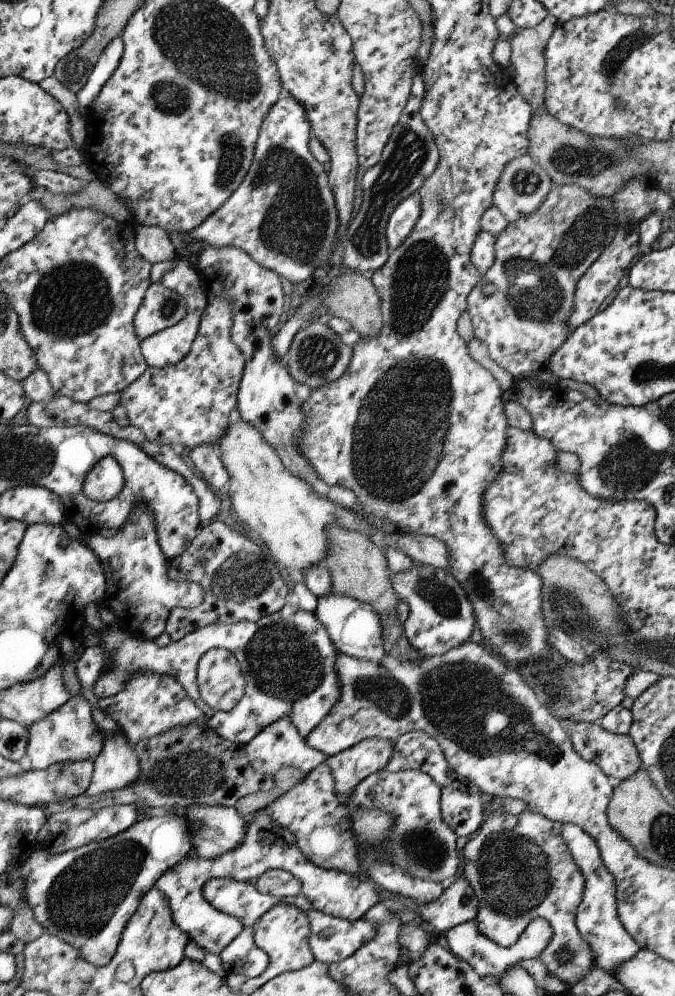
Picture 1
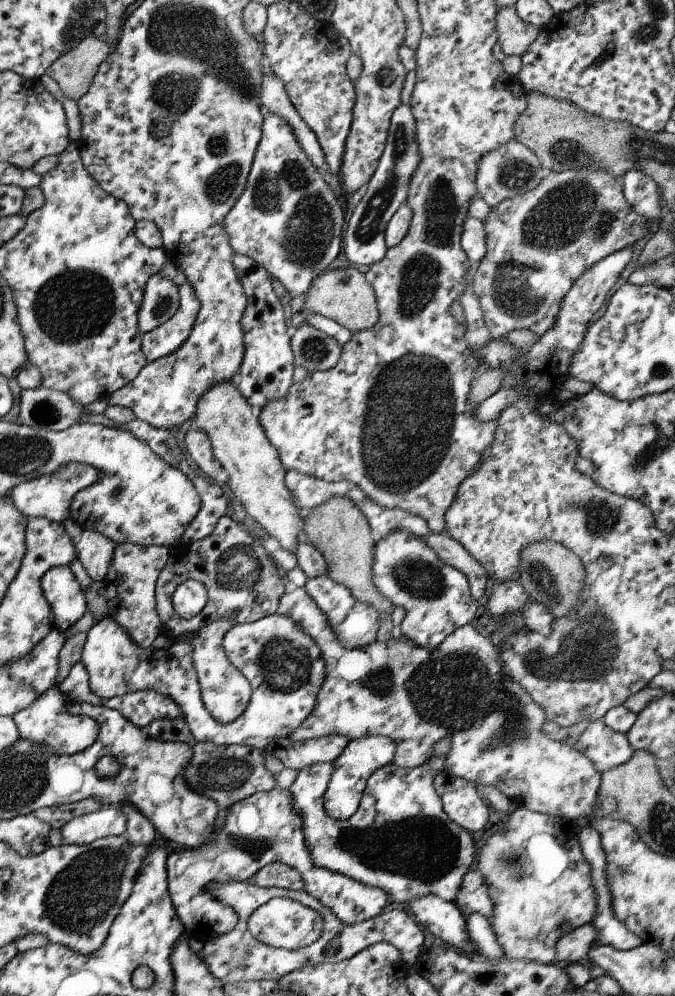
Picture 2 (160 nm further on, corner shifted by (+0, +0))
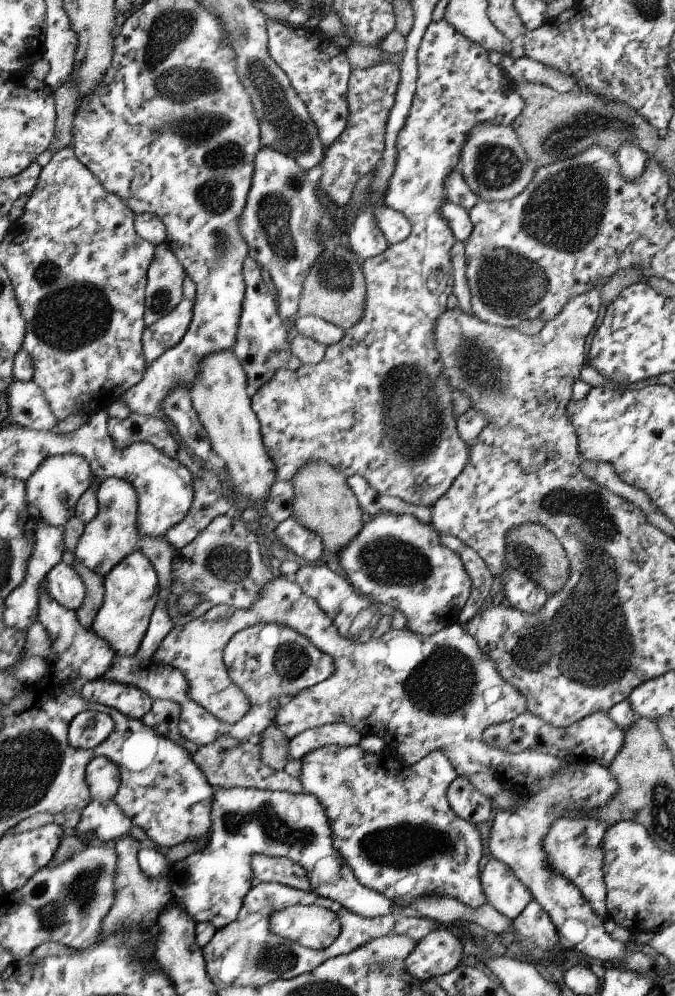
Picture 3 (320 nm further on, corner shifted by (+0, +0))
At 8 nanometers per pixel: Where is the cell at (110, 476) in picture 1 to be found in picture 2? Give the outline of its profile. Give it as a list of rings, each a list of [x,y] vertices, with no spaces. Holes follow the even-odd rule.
[[[68,463],[52,475],[42,475],[38,479],[32,479],[20,483],[18,487],[10,492],[11,499],[16,508],[20,509],[26,516],[36,518],[47,518],[51,521],[63,523],[71,516],[71,502],[76,494],[88,489],[99,479],[99,470],[90,465],[80,463]]]

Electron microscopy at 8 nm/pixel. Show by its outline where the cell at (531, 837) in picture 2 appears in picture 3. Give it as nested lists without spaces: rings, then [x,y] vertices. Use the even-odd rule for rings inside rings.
[[[560,818],[552,824],[551,831],[544,836],[543,848],[546,862],[556,874],[562,874],[572,881],[586,898],[586,902],[595,910],[596,916],[606,919],[607,888],[604,882],[604,834],[610,828],[608,822],[600,822],[596,818],[570,819]]]

